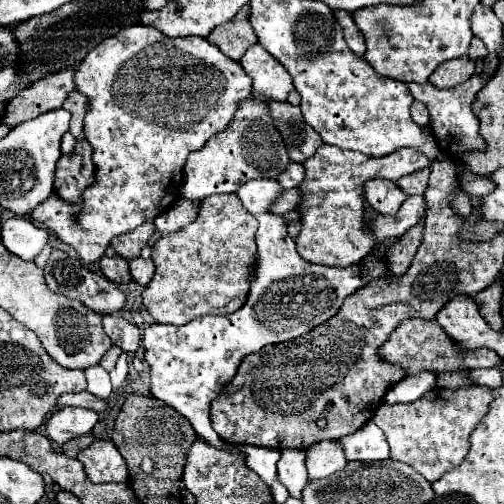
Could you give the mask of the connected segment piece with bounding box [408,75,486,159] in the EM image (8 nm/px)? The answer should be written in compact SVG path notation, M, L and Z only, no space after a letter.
M474 75L468 81L452 87L452 89L436 89L430 83L422 83L422 85L408 83L414 99L422 101L430 111L430 125L432 125L434 135L438 139L438 147L442 151L446 151L446 155L452 159L462 155L464 149L484 147L484 141L480 141L480 135L478 135L478 119L472 113L472 101L476 99L476 93L484 87L484 83L486 81L480 75Z

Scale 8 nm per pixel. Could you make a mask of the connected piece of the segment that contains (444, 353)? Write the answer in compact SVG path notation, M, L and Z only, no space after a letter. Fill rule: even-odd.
M406 319L402 321L388 337L388 341L378 349L378 357L390 365L396 365L406 371L406 377L418 375L422 371L432 371L436 375L446 371L460 369L478 369L478 367L498 367L502 359L496 351L480 347L480 349L460 349L460 345L444 333L444 329L434 319Z

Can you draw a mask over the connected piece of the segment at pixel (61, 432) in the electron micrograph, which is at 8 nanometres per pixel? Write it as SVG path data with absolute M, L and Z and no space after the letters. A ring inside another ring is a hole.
M62 407L58 409L46 425L46 435L58 445L64 445L70 439L86 435L98 423L98 413L84 407Z

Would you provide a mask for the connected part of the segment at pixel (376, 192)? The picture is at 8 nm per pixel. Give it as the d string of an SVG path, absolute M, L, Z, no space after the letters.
M368 179L364 181L366 201L382 215L394 215L406 199L406 193L390 179Z

